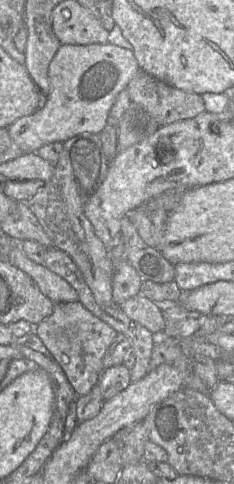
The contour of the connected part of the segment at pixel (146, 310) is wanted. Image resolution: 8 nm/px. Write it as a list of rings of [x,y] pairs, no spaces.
[[[142,294],[128,299],[122,306],[122,310],[131,319],[138,322],[157,337],[163,337],[162,332],[165,321],[162,313],[162,305],[144,297]]]

